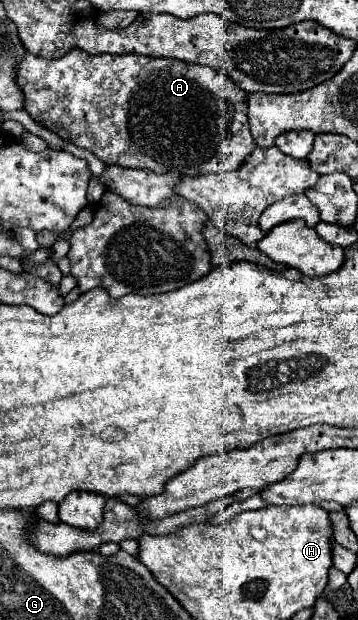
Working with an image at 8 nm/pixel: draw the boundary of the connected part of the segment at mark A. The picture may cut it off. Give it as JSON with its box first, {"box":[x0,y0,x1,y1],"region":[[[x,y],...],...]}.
{"box":[16,49,256,177],"region":[[[72,49],[60,59],[44,59],[24,53],[16,65],[16,83],[24,93],[24,111],[30,113],[38,125],[54,131],[76,147],[92,151],[106,165],[150,169],[158,175],[178,173],[182,177],[198,177],[236,171],[256,149],[246,115],[248,93],[212,67],[134,53],[90,57],[82,49]]]}

